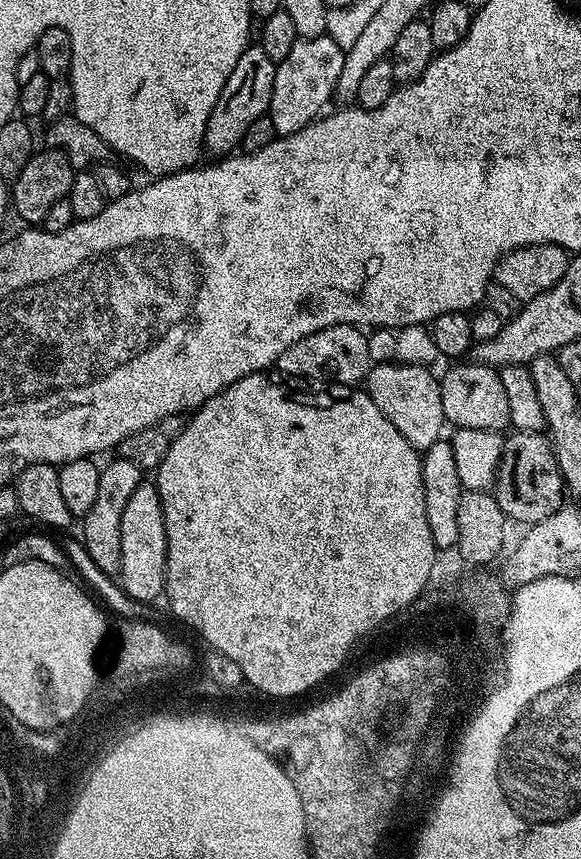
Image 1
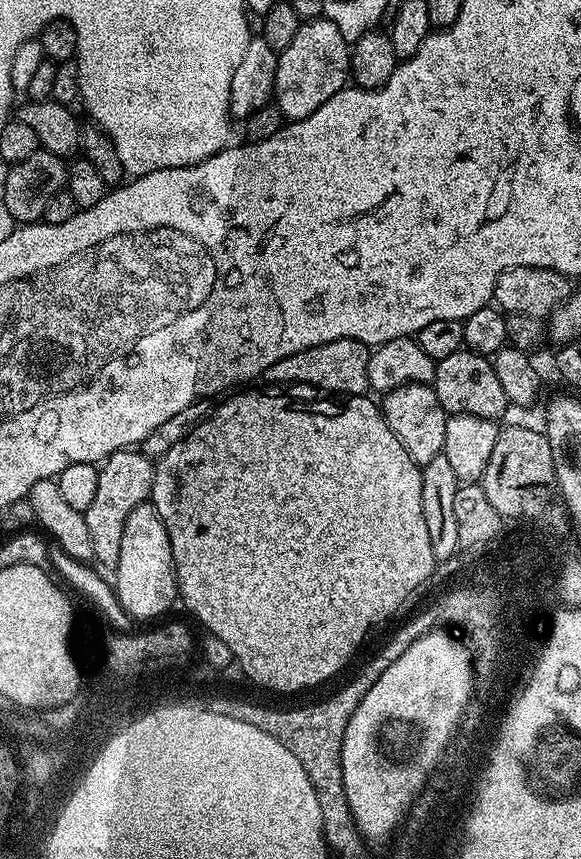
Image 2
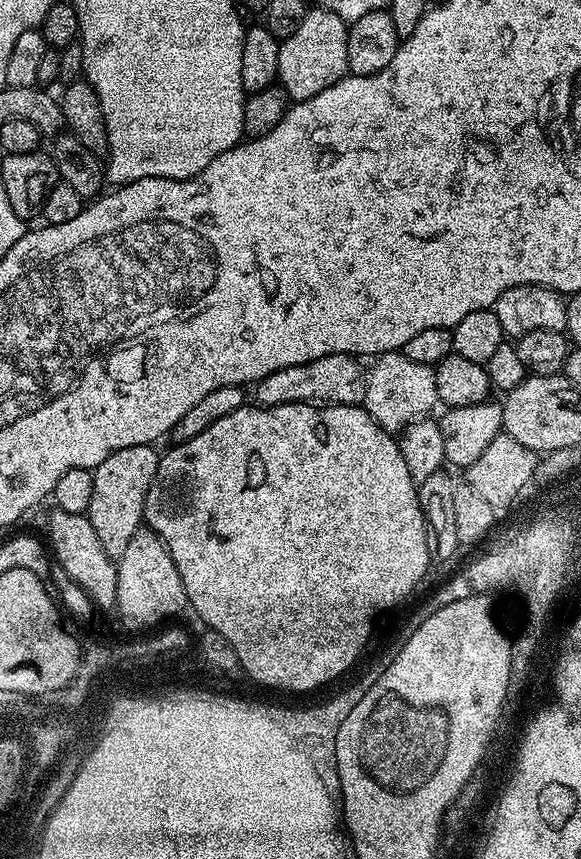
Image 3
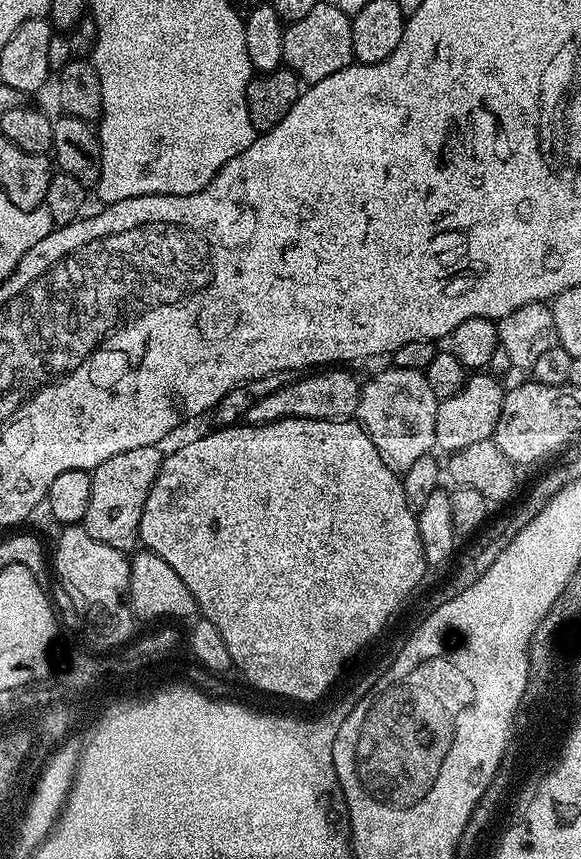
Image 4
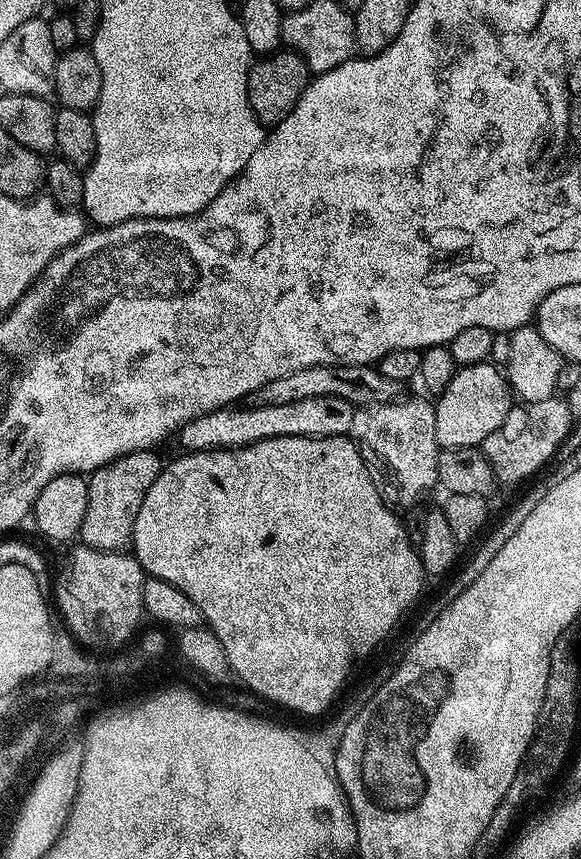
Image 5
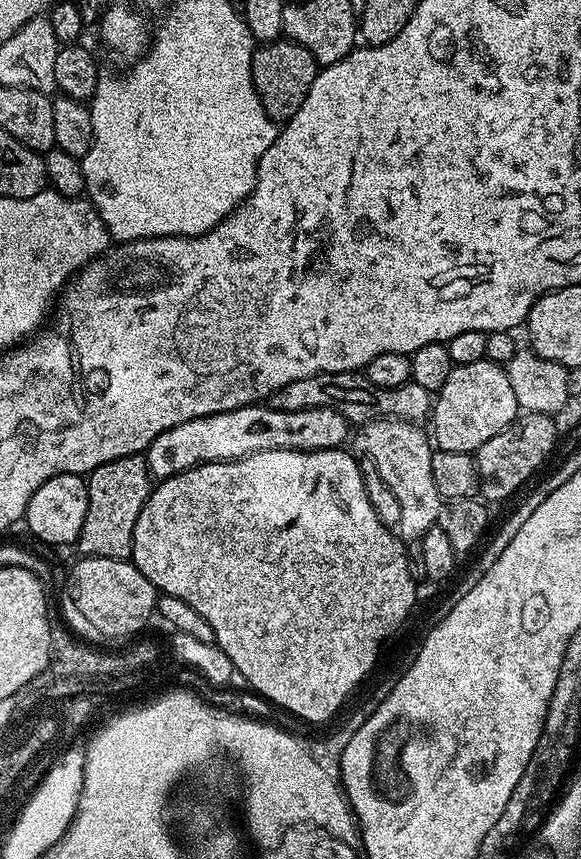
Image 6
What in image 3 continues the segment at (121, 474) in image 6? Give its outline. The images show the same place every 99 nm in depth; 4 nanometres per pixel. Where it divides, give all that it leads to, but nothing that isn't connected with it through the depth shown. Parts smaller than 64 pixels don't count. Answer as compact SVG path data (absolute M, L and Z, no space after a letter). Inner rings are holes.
M151 444L114 450L114 454L110 454L110 458L106 458L92 472L94 495L90 497L86 515L90 526L94 526L94 534L98 534L98 542L102 542L102 550L106 550L110 557L119 558L130 538L141 531L146 494L160 465L161 453L156 450Z

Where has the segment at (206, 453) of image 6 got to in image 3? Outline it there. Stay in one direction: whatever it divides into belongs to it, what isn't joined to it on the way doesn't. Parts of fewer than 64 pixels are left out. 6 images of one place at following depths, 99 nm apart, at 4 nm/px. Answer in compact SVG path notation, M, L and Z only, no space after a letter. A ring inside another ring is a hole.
M330 354L305 364L274 370L274 374L255 381L255 403L266 408L279 404L360 404L364 398L366 379L365 369L360 369L360 363L355 356Z

